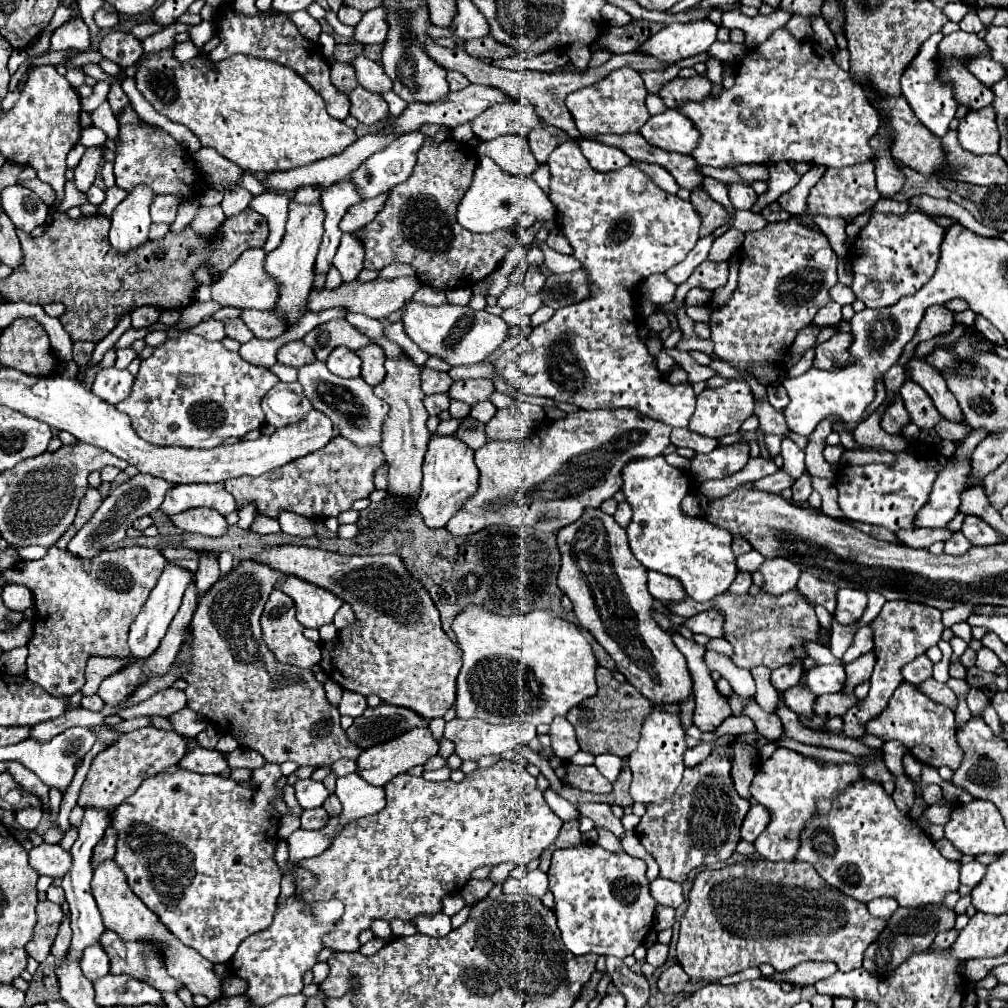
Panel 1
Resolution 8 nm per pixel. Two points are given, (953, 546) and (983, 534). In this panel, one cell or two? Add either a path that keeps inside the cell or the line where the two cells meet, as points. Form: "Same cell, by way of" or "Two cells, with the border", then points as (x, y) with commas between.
Two cells, with the border (961, 531), (973, 545)

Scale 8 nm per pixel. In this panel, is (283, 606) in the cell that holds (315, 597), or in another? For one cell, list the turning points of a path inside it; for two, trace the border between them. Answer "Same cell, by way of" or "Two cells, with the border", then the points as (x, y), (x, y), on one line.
Two cells, with the border (278, 586), (282, 592), (292, 597), (297, 610), (296, 618), (305, 629)

